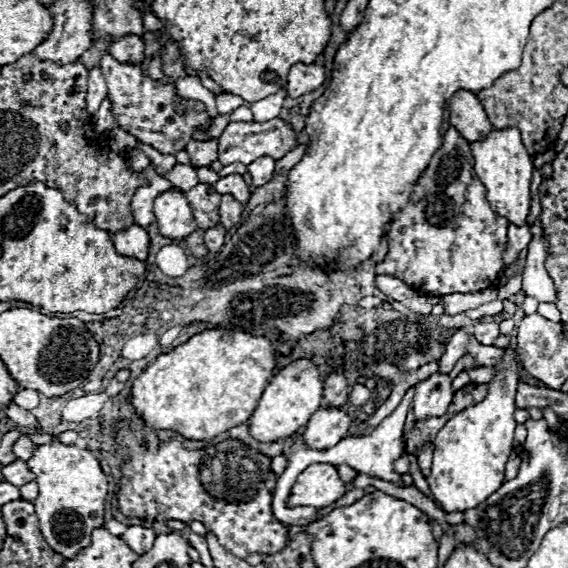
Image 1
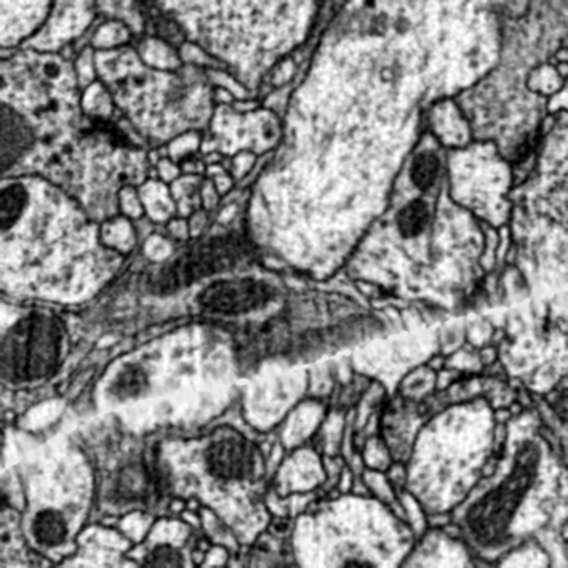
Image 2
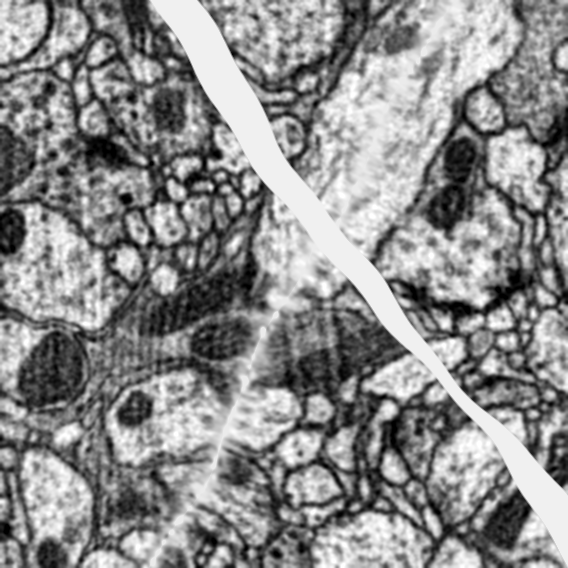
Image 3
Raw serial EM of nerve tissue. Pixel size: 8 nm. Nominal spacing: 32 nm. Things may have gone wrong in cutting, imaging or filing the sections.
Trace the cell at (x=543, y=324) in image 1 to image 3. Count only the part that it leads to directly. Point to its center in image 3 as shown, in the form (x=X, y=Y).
(x=565, y=357)

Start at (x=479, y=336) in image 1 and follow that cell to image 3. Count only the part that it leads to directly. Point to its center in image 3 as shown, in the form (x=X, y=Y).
(x=510, y=342)

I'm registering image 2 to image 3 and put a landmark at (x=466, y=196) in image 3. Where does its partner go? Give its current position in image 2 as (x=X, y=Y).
(x=430, y=209)

